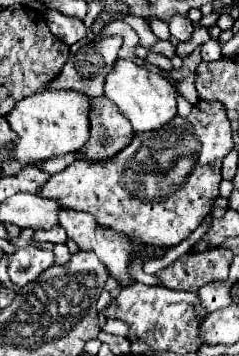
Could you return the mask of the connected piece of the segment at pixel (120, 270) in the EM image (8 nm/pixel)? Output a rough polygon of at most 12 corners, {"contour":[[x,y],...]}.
{"contour":[[73,208],[59,226],[79,250],[91,250],[121,286],[133,254],[163,258],[167,248],[139,244]]}

